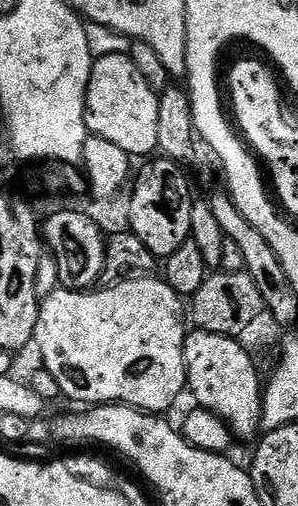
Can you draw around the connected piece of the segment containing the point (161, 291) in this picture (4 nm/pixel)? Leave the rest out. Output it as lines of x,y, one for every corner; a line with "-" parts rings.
128,276
124,279
126,279
125,282
120,280
115,284
108,284
112,286
106,287
105,290
96,288
91,292
81,292
78,290
58,288
53,294
43,295
42,301
40,302
40,311
38,312
34,346
40,349
40,358
44,361
41,362
43,369
49,370
54,376
54,380
58,380
58,388
65,399
68,397
73,398
76,402
88,402
84,404
123,404
126,406
134,406
138,410
160,416
168,412
164,410
170,409
179,400
180,393
185,393
188,384
188,364
184,360
186,306
182,301
181,295
176,294
174,288
170,288
163,277

